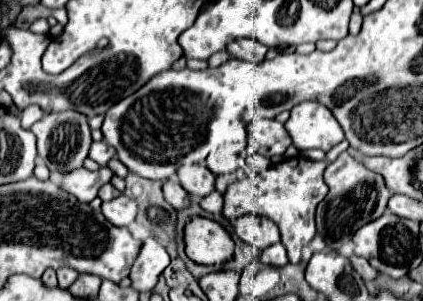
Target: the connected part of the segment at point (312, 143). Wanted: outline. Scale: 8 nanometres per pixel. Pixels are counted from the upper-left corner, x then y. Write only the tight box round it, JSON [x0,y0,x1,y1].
[285,102,345,152]

